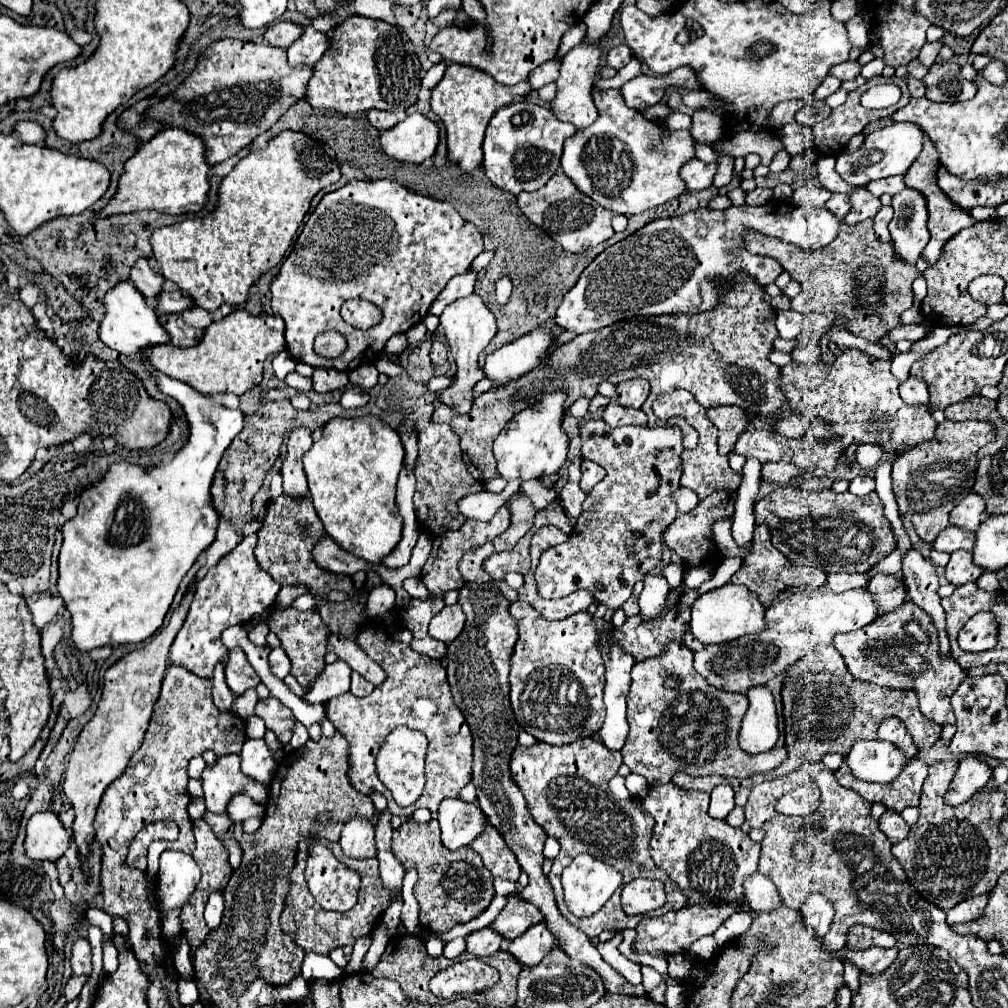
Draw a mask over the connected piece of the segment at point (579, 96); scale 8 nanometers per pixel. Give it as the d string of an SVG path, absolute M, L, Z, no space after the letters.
M582 40L578 46L574 46L562 60L562 68L560 68L560 78L556 80L556 86L558 86L558 94L552 102L552 112L554 116L558 116L560 120L564 122L574 122L576 128L586 128L590 126L598 112L596 112L596 106L592 102L592 88L594 88L594 82L596 82L596 74L598 74L598 66L600 66L600 56L602 56L602 50L604 50L604 42L598 40L594 44Z

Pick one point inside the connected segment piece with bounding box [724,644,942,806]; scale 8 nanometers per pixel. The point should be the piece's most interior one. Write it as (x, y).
(825, 709)

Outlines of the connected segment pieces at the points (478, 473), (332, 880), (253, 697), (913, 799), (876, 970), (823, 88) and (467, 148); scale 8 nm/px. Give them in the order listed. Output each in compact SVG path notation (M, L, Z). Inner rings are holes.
M738 274L736 276L738 284L734 288L730 288L720 304L704 314L696 314L696 316L648 316L648 318L632 318L632 320L622 320L616 322L612 326L606 326L602 330L594 330L588 334L580 334L574 340L570 340L568 344L558 346L548 358L546 364L542 364L542 368L536 368L534 372L528 372L526 376L522 376L520 380L512 380L510 384L504 384L502 388L492 388L484 394L480 394L474 404L472 410L464 416L456 416L454 410L446 408L446 406L438 406L432 414L432 422L446 422L450 424L452 432L458 434L460 438L460 448L462 448L462 460L468 468L468 472L478 480L478 482L490 482L494 478L498 478L496 472L496 464L494 464L494 454L492 454L492 442L496 440L496 436L500 434L500 430L506 426L506 422L510 422L514 418L514 414L526 410L530 404L534 404L534 400L538 400L538 396L544 396L546 392L556 392L558 388L562 388L568 396L566 406L570 406L574 400L578 398L594 398L598 392L598 384L602 380L608 380L612 384L618 384L618 380L626 380L626 378L646 378L648 380L651 391L642 405L641 410L648 416L648 424L650 426L674 425L682 431L682 444L684 448L692 450L698 444L698 434L696 430L690 426L682 417L674 417L666 423L660 422L654 412L652 412L652 402L662 394L662 392L672 392L676 388L684 388L688 392L694 394L694 398L704 406L722 406L722 404L732 404L732 406L740 406L742 410L746 410L748 414L770 414L770 412L780 412L780 408L784 408L784 398L780 392L780 368L774 366L768 360L768 352L772 350L772 340L778 336L776 326L774 326L774 310L770 306L770 296L766 294L766 290L762 286L758 286L750 276L746 274Z
M310 844L308 846L308 858L306 858L306 882L308 888L314 896L314 900L324 908L324 910L338 910L338 912L346 912L350 910L356 900L358 900L358 890L360 890L360 876L358 872L354 872L352 868L348 868L346 864L342 864L340 860L334 858L334 854L330 852L330 848L326 848L324 844Z
M251 688L234 700L231 710L243 719L247 719L254 714L257 702L258 696L256 690Z
M914 758L904 768L904 772L894 782L888 782L888 784L870 784L870 782L858 780L852 776L846 764L842 764L834 772L838 784L856 790L870 804L880 802L888 810L894 810L894 812L902 812L906 806L918 806L926 774L928 774L928 764L922 762L920 758Z
M878 946L866 948L866 950L846 948L846 950L834 952L834 956L840 958L842 962L850 962L860 972L876 976L876 974L882 974L896 960L898 948L878 948Z
M826 76L824 78L824 82L818 86L818 90L816 90L816 94L814 94L814 100L824 100L824 98L828 98L830 94L834 94L838 88L840 88L840 80L836 78L836 76Z
M450 64L444 72L444 78L440 84L432 90L432 110L440 116L440 120L446 126L448 132L448 158L450 162L460 164L464 172L474 172L478 166L482 166L482 140L484 130L500 108L508 106L512 100L530 94L530 84L520 82L516 86L502 86L492 76L486 76L486 72L464 66L464 64Z

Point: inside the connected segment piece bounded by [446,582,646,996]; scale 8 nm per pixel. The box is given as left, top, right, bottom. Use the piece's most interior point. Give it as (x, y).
(478, 663)

